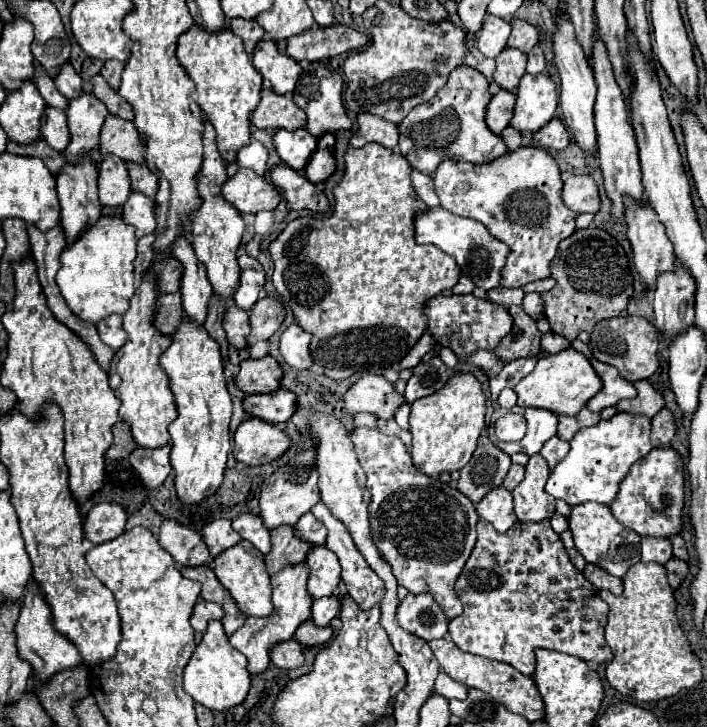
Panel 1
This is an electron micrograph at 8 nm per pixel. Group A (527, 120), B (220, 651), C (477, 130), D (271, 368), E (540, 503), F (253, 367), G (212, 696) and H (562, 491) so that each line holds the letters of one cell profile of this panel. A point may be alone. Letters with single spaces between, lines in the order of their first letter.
A
B G
C
D F
E
H

